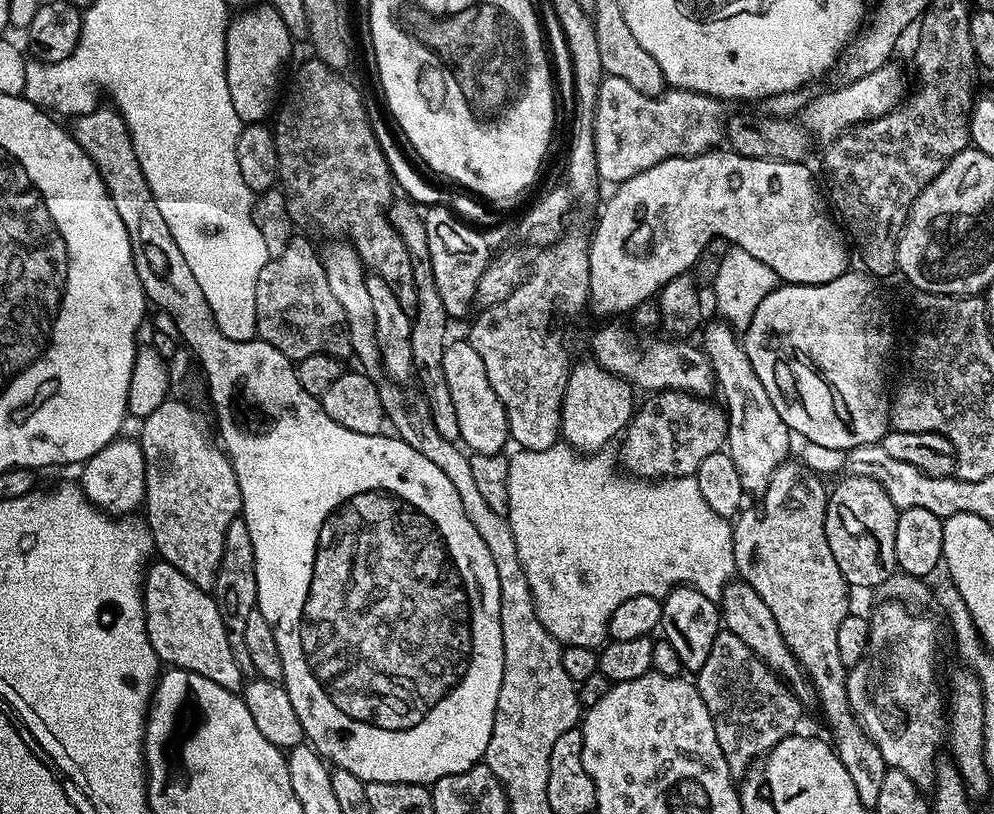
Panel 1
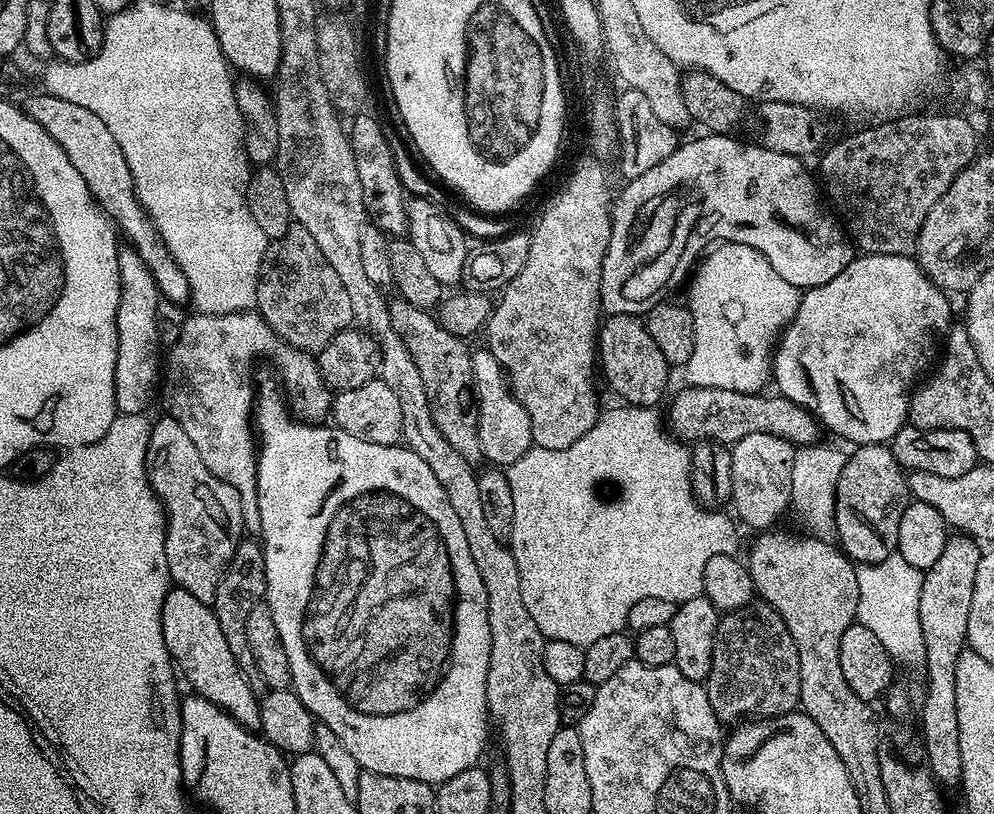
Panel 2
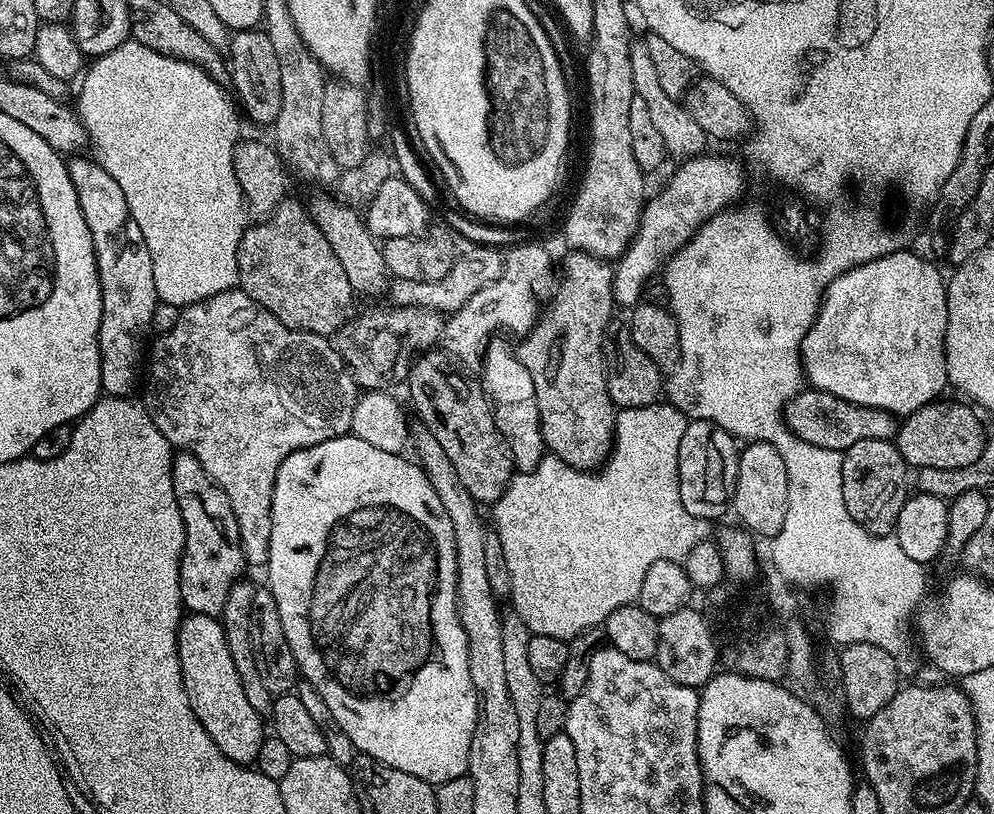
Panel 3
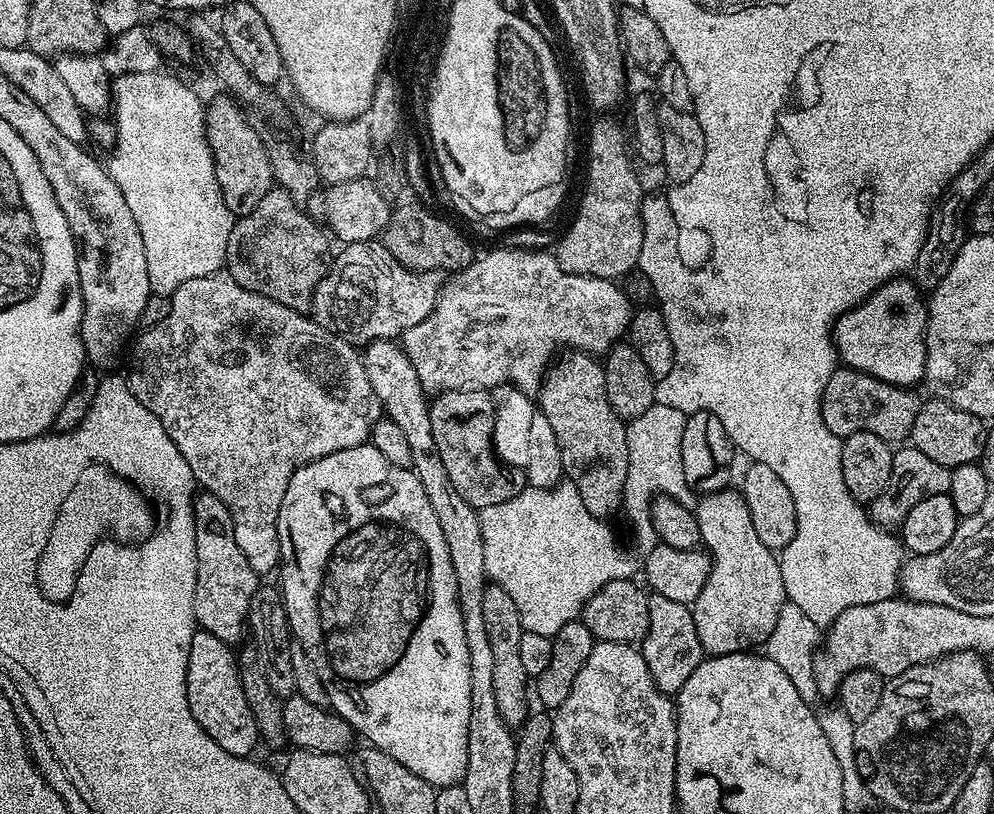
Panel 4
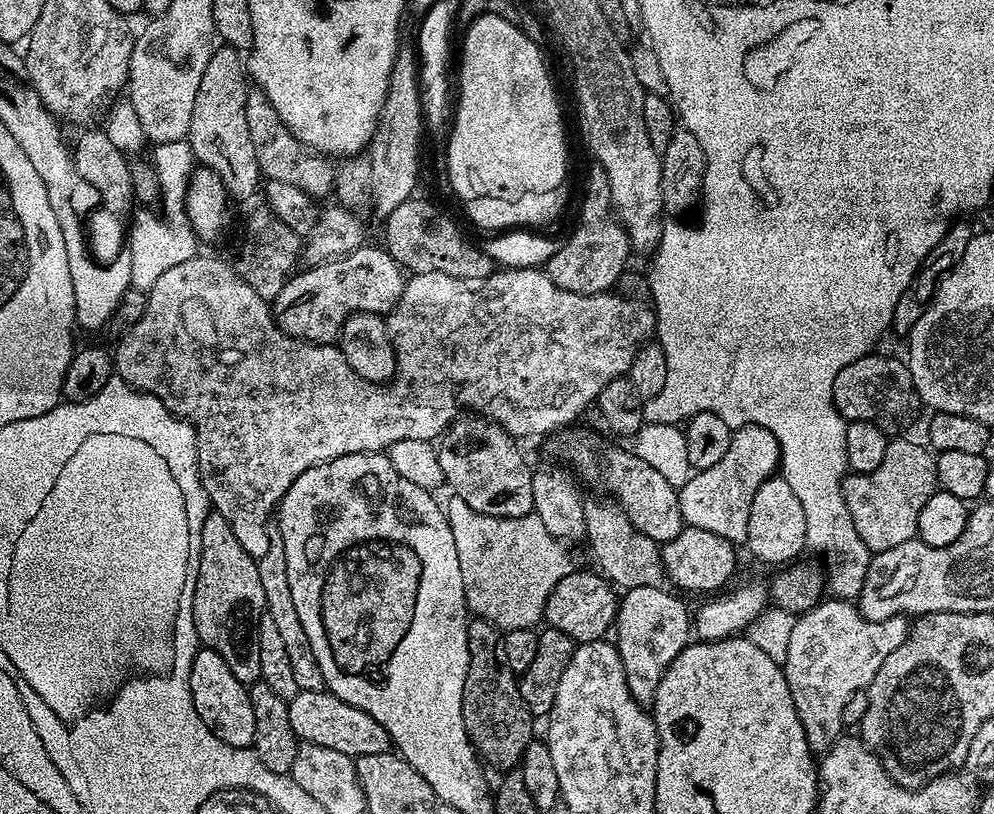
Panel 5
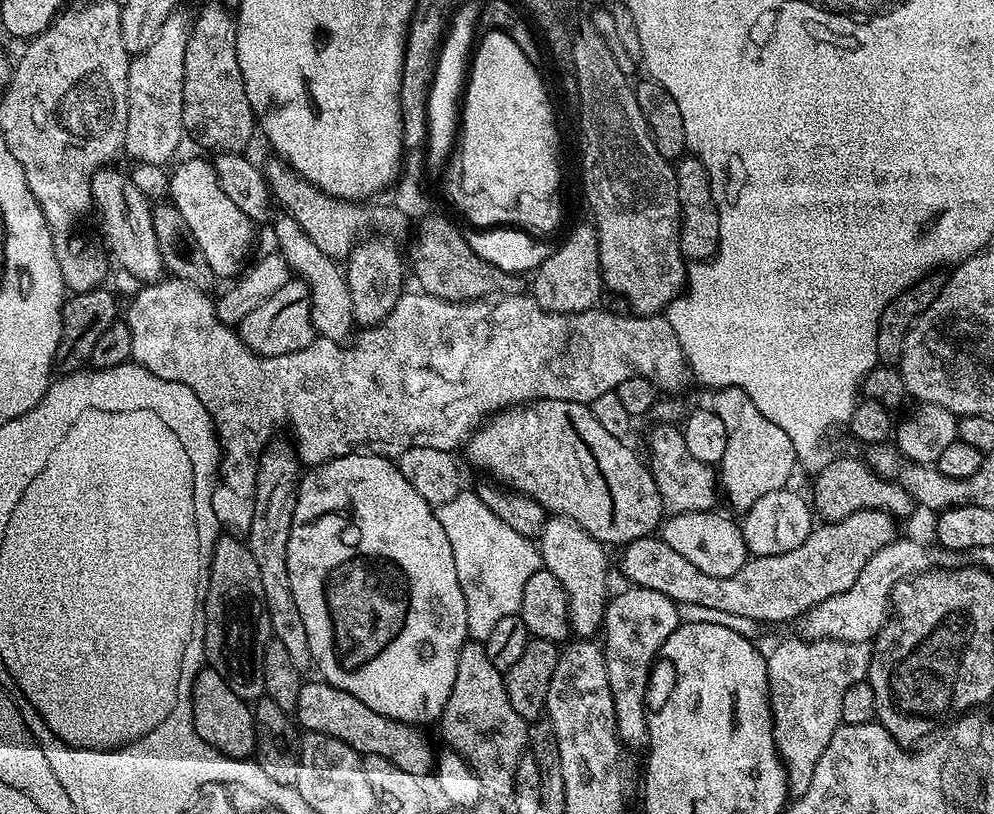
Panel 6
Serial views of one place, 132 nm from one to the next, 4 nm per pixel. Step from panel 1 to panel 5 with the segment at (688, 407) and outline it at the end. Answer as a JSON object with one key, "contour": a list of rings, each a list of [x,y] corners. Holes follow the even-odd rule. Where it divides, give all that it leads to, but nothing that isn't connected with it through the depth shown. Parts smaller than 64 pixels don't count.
{"contour":[[[869,354],[850,362],[850,366],[842,366],[838,370],[838,378],[834,378],[834,406],[838,414],[846,422],[857,420],[858,422],[874,422],[884,432],[895,433],[895,428],[904,428],[919,412],[922,412],[920,395],[916,392],[914,378],[910,374],[907,363],[903,359],[895,360],[892,356],[876,356]]]}

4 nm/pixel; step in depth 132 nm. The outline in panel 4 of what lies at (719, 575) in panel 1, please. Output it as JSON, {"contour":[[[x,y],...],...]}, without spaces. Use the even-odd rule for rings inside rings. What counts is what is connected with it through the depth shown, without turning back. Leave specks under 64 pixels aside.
{"contour":[[[654,403],[646,414],[638,414],[628,425],[628,477],[624,487],[623,511],[628,511],[636,528],[647,529],[650,524],[650,509],[653,499],[668,496],[682,506],[695,509],[697,493],[686,482],[682,470],[682,430],[686,430],[688,416],[674,406]],[[561,482],[553,489],[525,486],[518,495],[510,498],[510,502],[498,502],[498,506],[486,506],[479,509],[479,513],[480,529],[482,530],[482,550],[486,554],[484,575],[491,583],[502,586],[502,590],[506,590],[506,594],[510,594],[510,598],[514,598],[514,606],[518,606],[520,621],[526,632],[542,634],[543,636],[556,636],[558,630],[562,630],[562,626],[566,626],[566,622],[577,619],[583,613],[584,603],[598,590],[602,590],[602,586],[606,586],[615,580],[627,580],[633,575],[632,560],[620,549],[620,544],[616,541],[611,526],[608,525],[611,523],[607,519],[590,514],[590,510],[586,510],[586,502],[582,502],[582,494],[578,494],[578,490],[570,482]]]}

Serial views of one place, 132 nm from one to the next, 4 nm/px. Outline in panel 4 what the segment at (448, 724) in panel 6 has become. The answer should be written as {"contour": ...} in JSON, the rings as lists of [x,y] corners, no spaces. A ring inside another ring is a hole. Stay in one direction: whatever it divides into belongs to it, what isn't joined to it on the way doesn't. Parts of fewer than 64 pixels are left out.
{"contour":[[[489,583],[482,594],[482,619],[486,621],[486,638],[490,638],[490,650],[494,650],[494,698],[498,702],[498,714],[510,726],[520,726],[530,713],[530,678],[522,670],[522,661],[518,655],[518,642],[524,633],[524,627],[514,606],[514,598],[502,590],[502,586]]]}

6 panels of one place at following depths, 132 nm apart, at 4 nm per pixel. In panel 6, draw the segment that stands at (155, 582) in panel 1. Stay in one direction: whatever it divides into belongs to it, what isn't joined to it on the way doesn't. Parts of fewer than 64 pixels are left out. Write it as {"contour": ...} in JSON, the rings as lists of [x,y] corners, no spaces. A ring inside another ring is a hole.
{"contour":[[[211,666],[201,667],[200,672],[192,683],[192,717],[196,732],[214,750],[218,750],[220,755],[229,756],[235,760],[247,760],[256,750],[256,723],[252,717],[252,708],[249,701],[238,698],[230,686],[226,686],[226,678],[218,674]]]}

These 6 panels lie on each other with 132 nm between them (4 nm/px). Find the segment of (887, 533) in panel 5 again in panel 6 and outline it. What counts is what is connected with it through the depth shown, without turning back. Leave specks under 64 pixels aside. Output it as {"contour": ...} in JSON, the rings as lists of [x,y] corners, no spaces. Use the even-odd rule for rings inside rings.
{"contour":[[[844,456],[841,460],[840,457],[833,458],[826,467],[815,473],[813,480],[816,481],[812,484],[810,504],[815,515],[824,522],[841,520],[850,514],[875,508],[881,508],[894,518],[901,518],[910,515],[914,509],[912,495],[902,485],[895,479],[878,475],[863,459],[855,460],[852,456]]]}

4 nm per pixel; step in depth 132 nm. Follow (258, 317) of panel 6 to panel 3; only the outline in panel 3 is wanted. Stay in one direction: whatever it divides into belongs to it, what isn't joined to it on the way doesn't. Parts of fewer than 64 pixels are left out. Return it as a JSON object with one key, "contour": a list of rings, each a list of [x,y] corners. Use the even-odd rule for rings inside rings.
{"contour":[[[472,246],[468,249],[469,252],[459,253],[449,273],[437,281],[393,279],[390,284],[391,303],[401,308],[426,308],[430,312],[441,314],[451,314],[466,306],[466,302],[470,302],[470,298],[474,298],[478,290],[490,286],[490,282],[500,277],[504,270],[505,257],[505,253],[499,247]]]}

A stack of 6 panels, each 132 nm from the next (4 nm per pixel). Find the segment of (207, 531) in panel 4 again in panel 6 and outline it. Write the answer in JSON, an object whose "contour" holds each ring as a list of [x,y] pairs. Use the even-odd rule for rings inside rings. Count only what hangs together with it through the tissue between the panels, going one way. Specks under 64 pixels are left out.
{"contour":[[[224,534],[212,551],[212,562],[206,573],[206,587],[202,592],[204,617],[204,654],[207,663],[222,678],[238,698],[255,702],[264,696],[262,662],[268,641],[273,639],[266,594],[262,594],[262,577],[241,537]]]}

